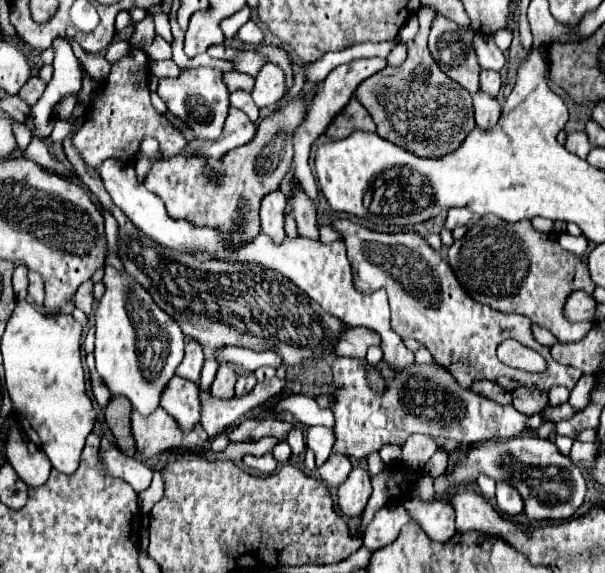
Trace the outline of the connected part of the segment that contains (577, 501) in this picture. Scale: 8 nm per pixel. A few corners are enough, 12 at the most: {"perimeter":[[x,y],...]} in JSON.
{"perimeter":[[554,441],[474,445],[440,497],[480,475],[510,481],[530,521],[570,519],[586,479]]}

